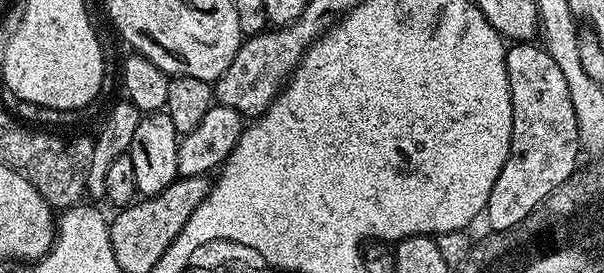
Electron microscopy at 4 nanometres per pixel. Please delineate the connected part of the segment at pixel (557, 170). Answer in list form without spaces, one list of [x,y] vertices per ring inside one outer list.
[[[535,42],[512,43],[507,49],[507,77],[513,106],[513,138],[509,158],[505,166],[501,166],[501,174],[497,174],[497,182],[493,182],[493,191],[489,194],[485,221],[491,232],[507,231],[517,226],[534,209],[535,200],[543,198],[544,192],[557,189],[577,171],[581,157],[577,114],[573,114],[569,85],[565,83],[565,74],[561,74],[561,66],[553,62],[546,48]]]

